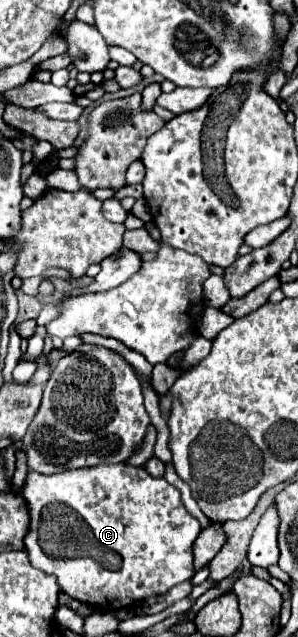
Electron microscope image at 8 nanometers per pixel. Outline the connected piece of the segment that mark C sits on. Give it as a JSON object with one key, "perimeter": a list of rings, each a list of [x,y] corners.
{"perimeter":[[[98,464],[94,468],[78,468],[78,470],[70,470],[70,472],[62,472],[62,474],[52,474],[52,476],[28,472],[26,484],[22,488],[22,496],[30,504],[30,532],[26,534],[24,544],[26,544],[26,552],[30,556],[30,562],[34,562],[34,568],[38,568],[46,574],[54,574],[58,578],[62,592],[70,594],[72,598],[76,598],[84,604],[94,606],[100,612],[116,612],[120,608],[132,608],[136,602],[148,598],[148,596],[154,596],[154,594],[164,594],[172,586],[176,586],[184,580],[190,580],[194,576],[192,544],[200,534],[200,524],[196,518],[192,518],[186,512],[184,504],[180,502],[180,492],[174,486],[170,486],[164,478],[152,478],[144,468],[136,468],[130,464]]]}

